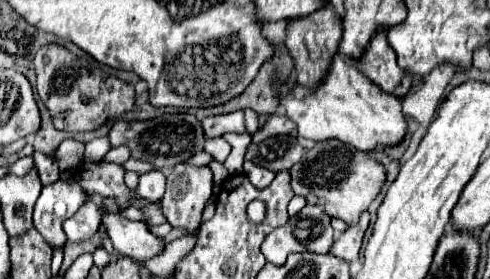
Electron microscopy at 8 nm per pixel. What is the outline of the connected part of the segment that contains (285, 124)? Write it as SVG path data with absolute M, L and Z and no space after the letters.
M270 115L264 129L260 129L252 135L252 143L260 143L260 141L264 141L264 137L270 137L270 135L288 135L294 131L296 131L296 125L290 119L286 119L282 115Z

